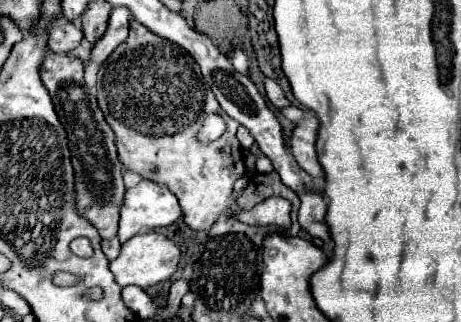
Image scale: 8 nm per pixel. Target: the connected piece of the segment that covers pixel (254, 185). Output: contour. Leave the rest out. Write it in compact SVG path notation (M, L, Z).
M255 172L251 178L249 178L249 184L247 188L237 196L237 206L241 210L251 210L255 204L263 202L265 198L269 196L282 196L289 200L293 204L293 210L291 210L291 228L289 228L289 234L295 236L299 232L299 222L297 222L297 210L299 210L299 198L295 192L291 192L291 188L287 188L279 174L277 172L269 172L269 174L259 174Z

